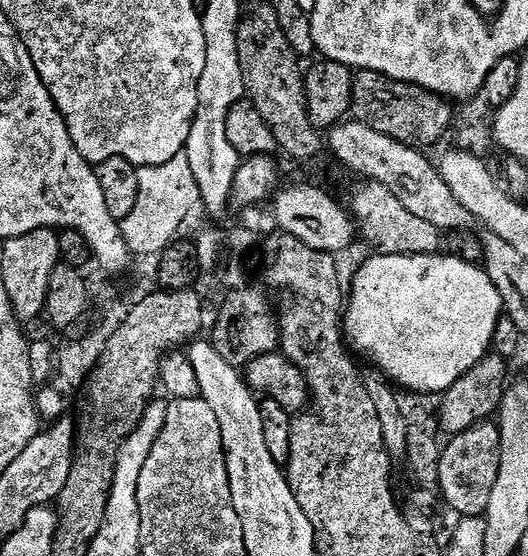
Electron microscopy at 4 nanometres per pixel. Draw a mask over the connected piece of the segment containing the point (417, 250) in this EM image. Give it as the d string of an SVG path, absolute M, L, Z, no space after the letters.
M362 182L358 193L354 196L352 215L357 231L374 247L373 251L380 256L428 256L439 251L443 243L443 233L432 222L424 222L424 218L416 218L388 190L388 186L380 186L373 182Z

